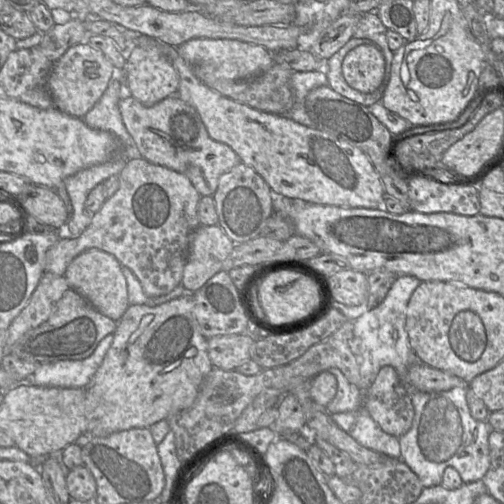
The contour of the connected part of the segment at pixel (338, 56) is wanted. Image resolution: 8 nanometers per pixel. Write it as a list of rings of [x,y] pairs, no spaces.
[[[351,38],[338,52],[336,52],[329,59],[320,61],[324,65],[323,71],[327,76],[328,86],[330,86],[332,90],[358,104],[370,107],[375,103],[381,103],[384,91],[390,79],[390,70],[392,65],[386,65],[385,62],[385,67],[387,66],[387,76],[384,76],[382,84],[376,91],[365,94],[351,88],[343,77],[342,62],[350,50],[362,44],[373,43],[368,39]]]

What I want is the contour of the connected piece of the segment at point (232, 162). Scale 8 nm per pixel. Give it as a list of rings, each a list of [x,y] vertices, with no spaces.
[[[125,93],[119,110],[140,157],[184,174],[201,196],[213,196],[220,176],[241,162],[231,147],[210,138],[197,111],[177,95],[145,106]]]

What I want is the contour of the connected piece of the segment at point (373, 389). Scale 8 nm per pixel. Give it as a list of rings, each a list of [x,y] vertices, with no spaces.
[[[383,366],[364,392],[364,408],[387,434],[399,438],[411,427],[414,409],[396,370]]]

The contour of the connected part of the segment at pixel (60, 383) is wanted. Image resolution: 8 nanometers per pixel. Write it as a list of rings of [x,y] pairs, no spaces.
[[[114,334],[106,335],[87,358],[40,365],[32,375],[32,383],[47,387],[86,388],[101,365],[113,337]]]

